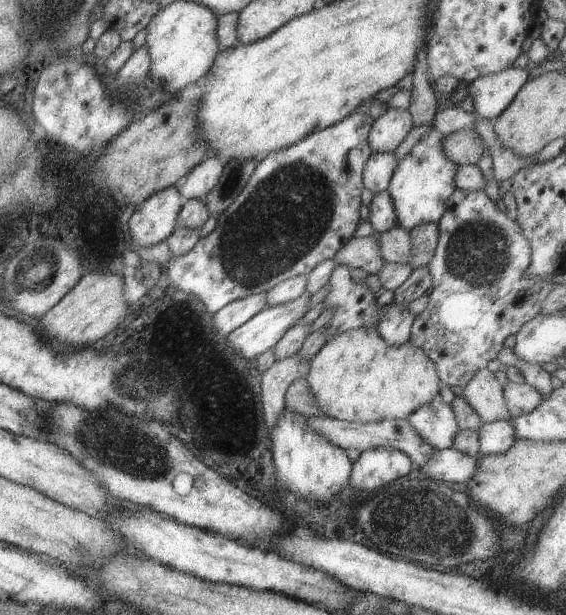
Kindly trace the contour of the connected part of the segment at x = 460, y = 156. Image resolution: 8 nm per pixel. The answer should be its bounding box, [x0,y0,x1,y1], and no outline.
[441,129,485,165]

